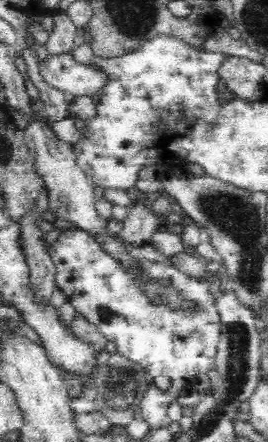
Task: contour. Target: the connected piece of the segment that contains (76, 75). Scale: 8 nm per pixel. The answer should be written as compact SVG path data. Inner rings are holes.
M72 50L68 51L68 53L49 56L49 58L44 61L39 61L38 58L36 58L36 62L38 62L38 74L40 74L40 78L42 78L48 86L63 91L67 95L75 97L93 96L95 90L102 85L102 76L98 76L88 64L75 61Z

